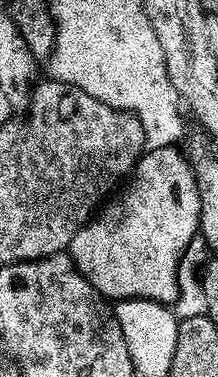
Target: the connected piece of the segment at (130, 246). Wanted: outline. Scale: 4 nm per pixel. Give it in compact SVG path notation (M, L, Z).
M171 145L149 148L123 188L68 244L67 252L76 269L101 297L116 303L132 298L154 300L166 306L175 302L178 262L200 227L198 183L192 162L178 149Z

